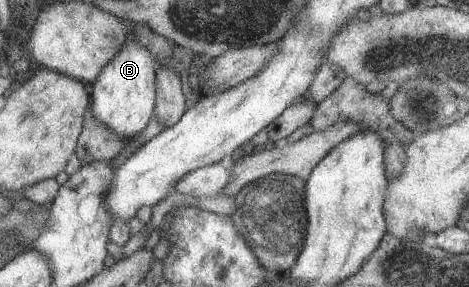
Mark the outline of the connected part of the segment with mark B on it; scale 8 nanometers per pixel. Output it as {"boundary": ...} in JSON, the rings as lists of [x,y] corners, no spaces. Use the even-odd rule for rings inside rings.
{"boundary":[[[129,39],[118,48],[92,82],[89,110],[109,131],[116,132],[124,139],[131,140],[131,137],[140,134],[155,116],[155,62],[147,47],[135,39]]]}

